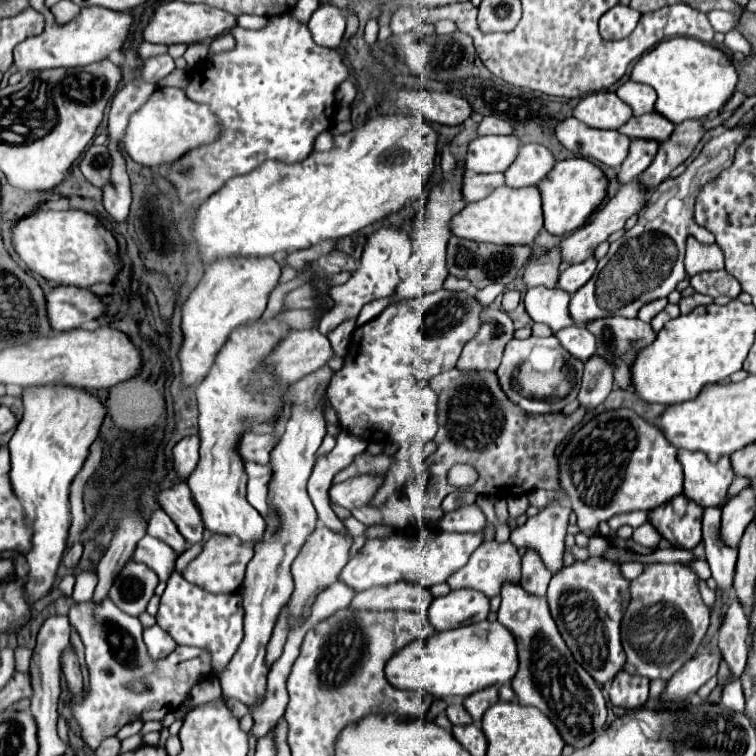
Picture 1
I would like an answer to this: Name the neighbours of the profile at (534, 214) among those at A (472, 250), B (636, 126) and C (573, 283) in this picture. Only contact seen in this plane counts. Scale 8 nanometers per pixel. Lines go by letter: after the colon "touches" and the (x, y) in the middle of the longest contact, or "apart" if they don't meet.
A: touches (491, 242)
B: apart
C: apart

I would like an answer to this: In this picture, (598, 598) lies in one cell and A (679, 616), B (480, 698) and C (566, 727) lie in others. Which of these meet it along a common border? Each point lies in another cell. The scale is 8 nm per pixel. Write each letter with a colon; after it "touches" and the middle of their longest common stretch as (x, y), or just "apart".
A: touches (620, 625)
B: apart
C: touches (568, 647)

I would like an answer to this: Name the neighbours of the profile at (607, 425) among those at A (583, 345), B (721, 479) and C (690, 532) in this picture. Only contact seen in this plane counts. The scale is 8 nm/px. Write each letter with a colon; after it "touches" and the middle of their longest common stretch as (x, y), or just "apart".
A: apart
B: touches (682, 470)
C: touches (666, 502)

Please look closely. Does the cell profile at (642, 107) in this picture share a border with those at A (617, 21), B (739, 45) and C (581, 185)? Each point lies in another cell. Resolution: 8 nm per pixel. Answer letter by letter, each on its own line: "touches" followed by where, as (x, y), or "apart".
A: apart
B: apart
C: apart

